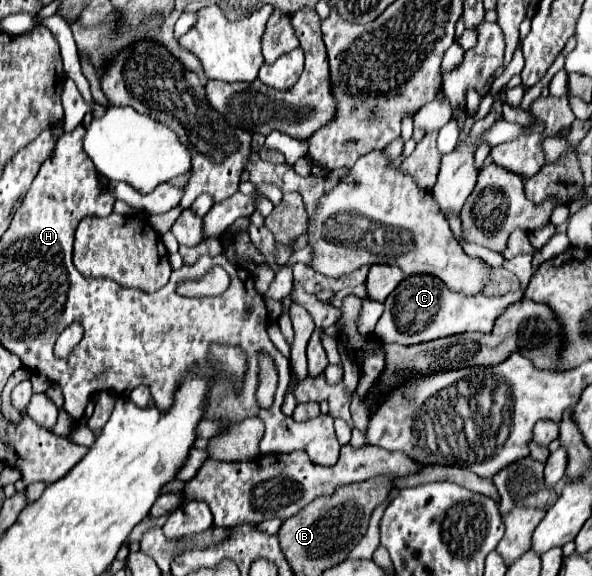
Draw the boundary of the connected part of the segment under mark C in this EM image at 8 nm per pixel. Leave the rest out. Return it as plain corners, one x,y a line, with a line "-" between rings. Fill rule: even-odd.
413,274
401,280
401,284
387,296
385,312
375,326
379,340
399,342
399,344
417,344
429,342
435,338
461,334
461,332
491,332
495,318
507,304
523,298
523,290
499,296
499,298
469,298
461,292
449,290
437,276
431,274

